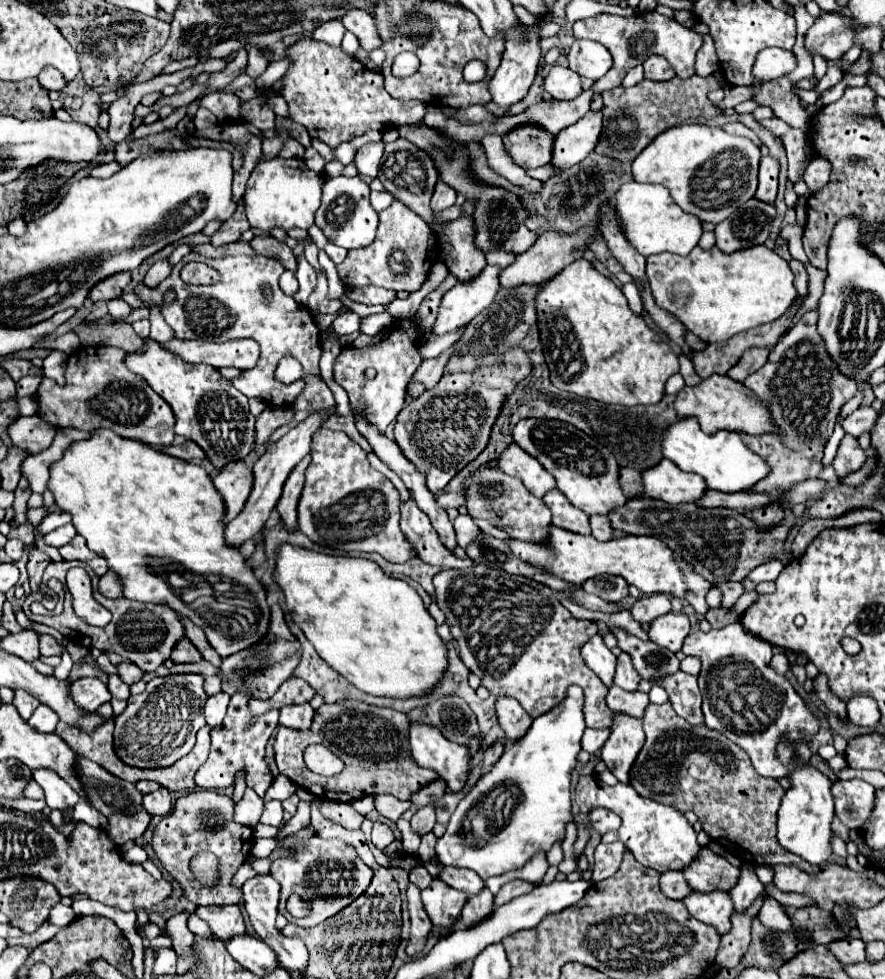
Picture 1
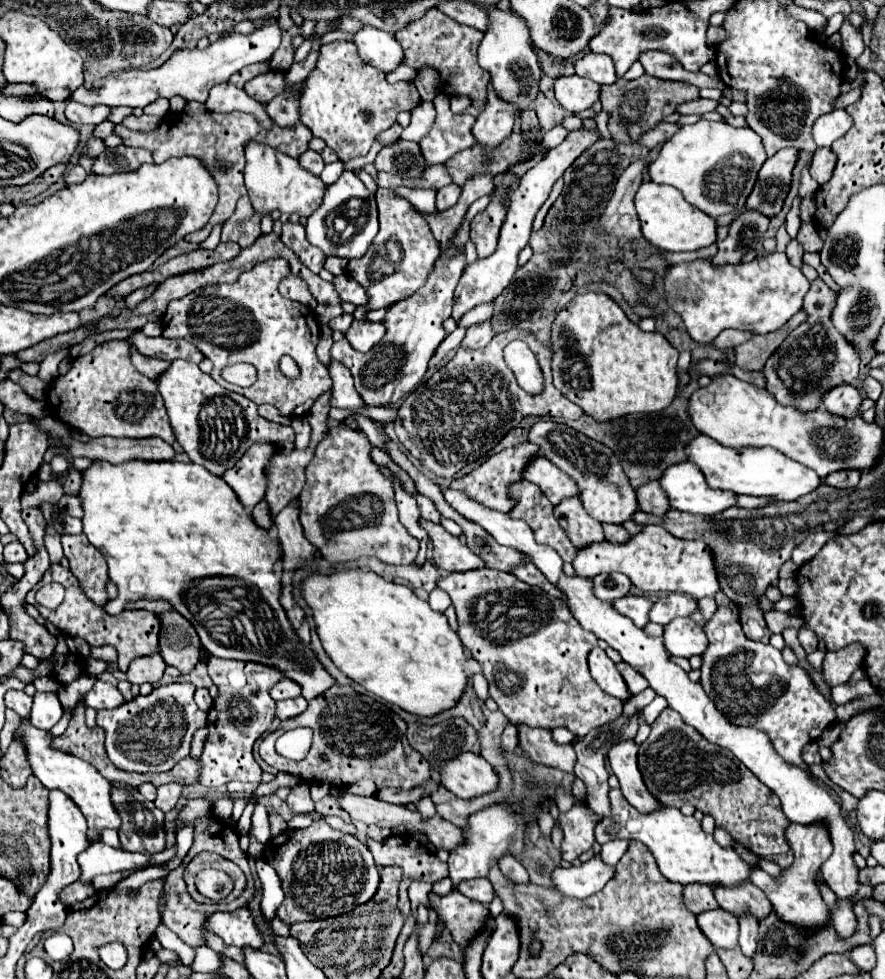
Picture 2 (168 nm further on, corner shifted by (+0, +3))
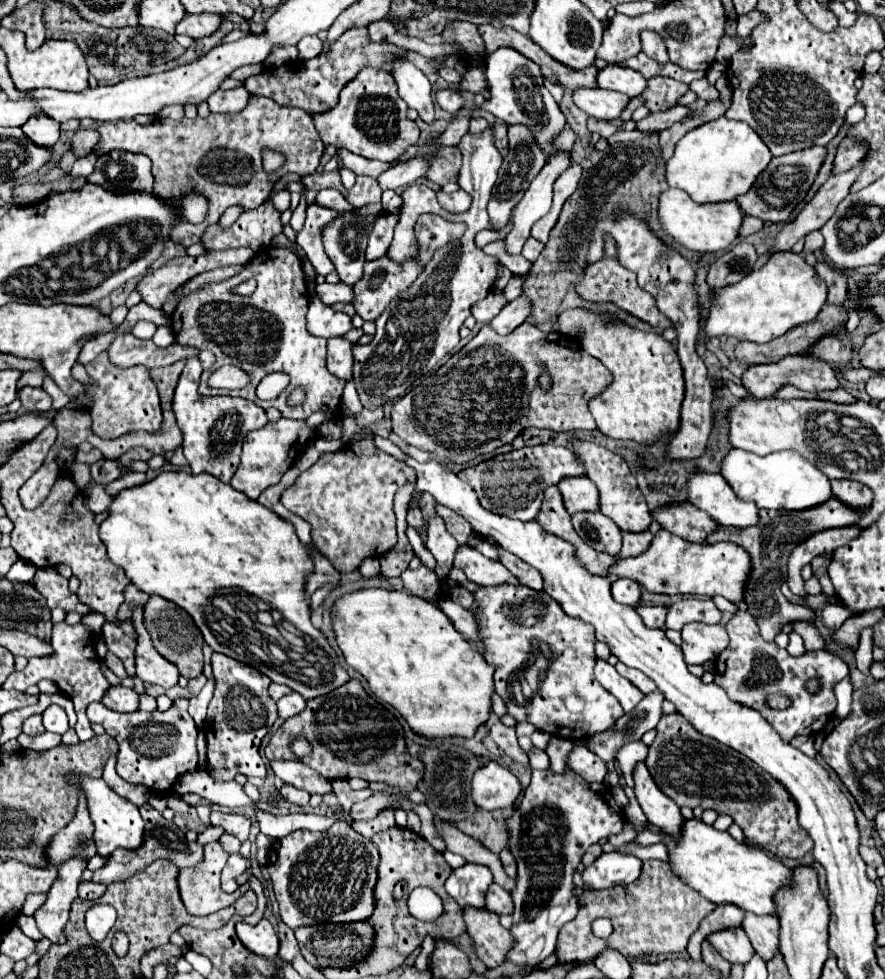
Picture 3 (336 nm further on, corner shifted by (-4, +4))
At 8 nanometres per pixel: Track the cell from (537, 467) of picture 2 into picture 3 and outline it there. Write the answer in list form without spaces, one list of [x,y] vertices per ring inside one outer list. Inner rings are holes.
[[[569,477],[559,485],[569,515],[579,511],[599,511],[599,491],[589,477]]]

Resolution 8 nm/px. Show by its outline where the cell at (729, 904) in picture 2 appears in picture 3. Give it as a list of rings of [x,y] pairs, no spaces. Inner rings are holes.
[[[747,913],[743,919],[743,929],[751,939],[757,955],[767,963],[779,953],[779,919],[777,917],[757,917]]]

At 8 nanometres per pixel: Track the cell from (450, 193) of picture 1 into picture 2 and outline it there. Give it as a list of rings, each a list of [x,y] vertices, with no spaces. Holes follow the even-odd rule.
[[[449,184],[445,188],[439,188],[437,190],[437,210],[443,212],[443,210],[455,206],[459,200],[459,194],[461,194],[461,188],[457,184]]]

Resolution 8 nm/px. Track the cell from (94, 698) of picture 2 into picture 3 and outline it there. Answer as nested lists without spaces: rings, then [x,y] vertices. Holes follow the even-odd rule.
[[[123,685],[111,687],[103,697],[103,705],[119,713],[133,713],[139,709],[139,695],[133,689]]]

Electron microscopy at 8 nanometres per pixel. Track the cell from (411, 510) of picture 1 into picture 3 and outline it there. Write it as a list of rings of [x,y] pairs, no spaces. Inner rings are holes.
[[[463,545],[457,549],[455,555],[455,567],[459,567],[469,581],[481,585],[481,587],[497,587],[497,585],[519,585],[515,575],[509,575],[509,571],[499,563],[483,557],[479,551],[475,551],[469,545]]]

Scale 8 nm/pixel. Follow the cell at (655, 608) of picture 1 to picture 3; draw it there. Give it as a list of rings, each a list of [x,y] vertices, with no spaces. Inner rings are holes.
[[[681,599],[669,607],[667,613],[667,627],[681,631],[685,623],[707,623],[707,625],[717,625],[721,621],[721,611],[715,607],[711,599]]]

